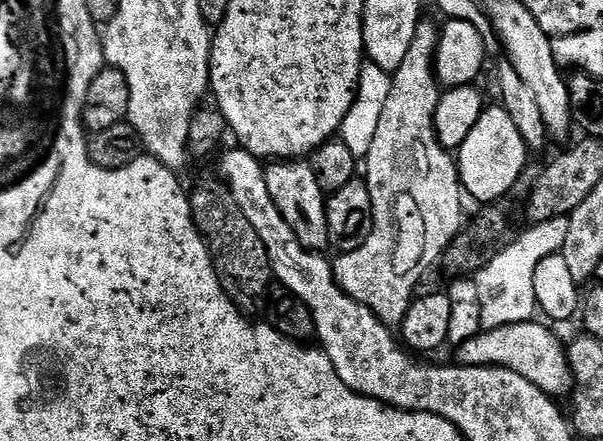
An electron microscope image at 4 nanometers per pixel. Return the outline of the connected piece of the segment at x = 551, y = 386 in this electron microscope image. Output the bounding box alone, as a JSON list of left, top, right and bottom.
[457,320,572,399]

